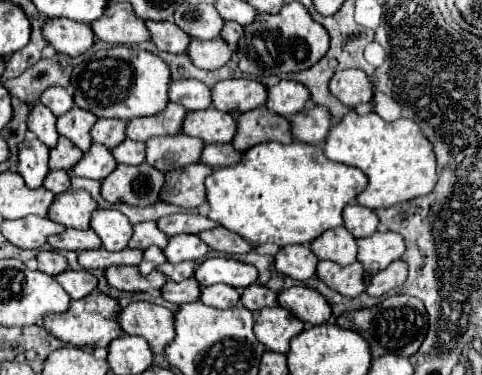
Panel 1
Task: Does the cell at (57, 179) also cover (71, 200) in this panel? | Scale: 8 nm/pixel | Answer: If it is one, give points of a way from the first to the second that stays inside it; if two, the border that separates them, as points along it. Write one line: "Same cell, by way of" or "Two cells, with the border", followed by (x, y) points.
Two cells, with the border (56, 195), (60, 195), (60, 193), (69, 191), (69, 188), (71, 188)

